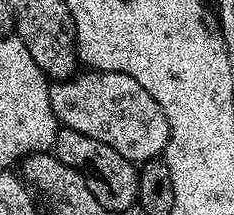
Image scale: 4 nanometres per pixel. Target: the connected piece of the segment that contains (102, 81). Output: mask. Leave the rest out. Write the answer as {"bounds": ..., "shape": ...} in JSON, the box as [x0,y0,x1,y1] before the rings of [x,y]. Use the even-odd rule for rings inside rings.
{"bounds":[48,71,168,163],"shape":[[[82,71],[64,81],[53,82],[48,89],[49,97],[55,122],[62,121],[58,123],[72,131],[80,131],[80,135],[88,135],[88,139],[100,139],[100,143],[108,143],[108,147],[112,147],[112,151],[120,151],[124,159],[141,163],[155,160],[159,155],[165,154],[168,140],[166,122],[161,112],[156,111],[154,100],[146,96],[144,87],[140,87],[140,83],[132,79],[132,75]]]}

